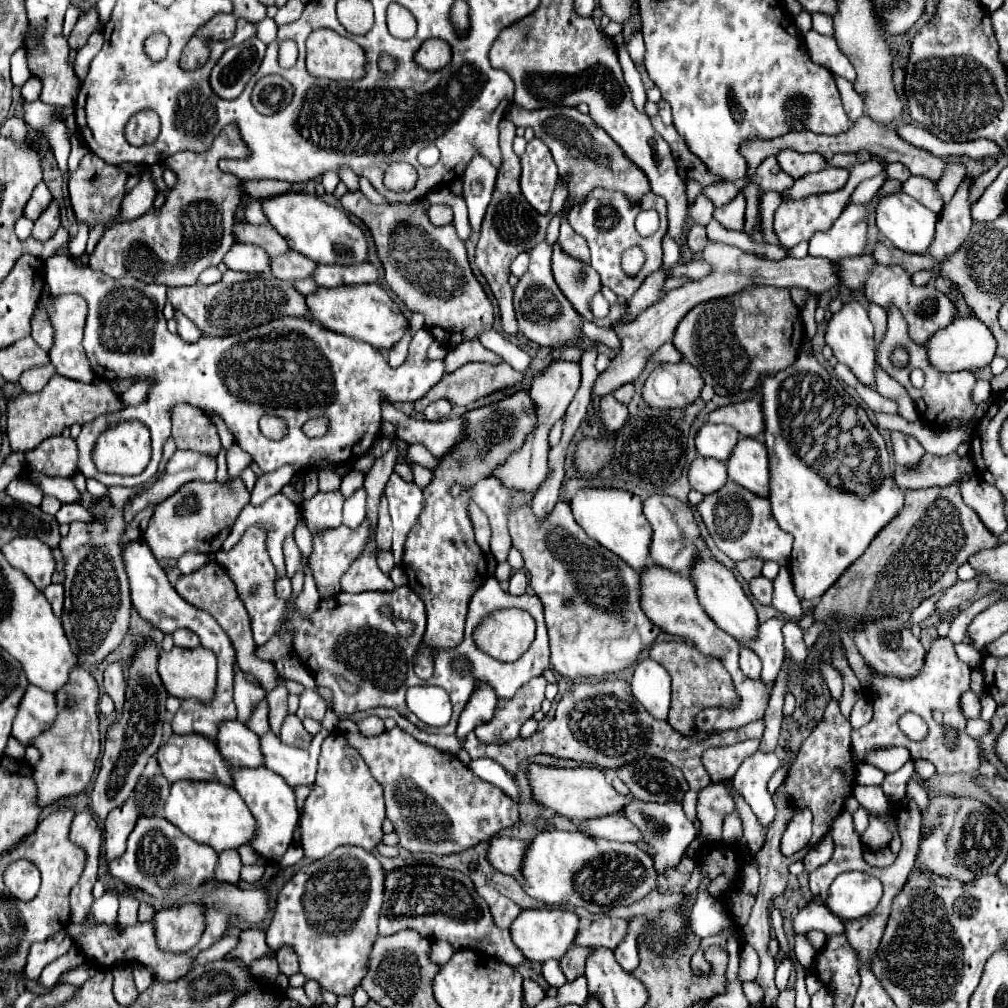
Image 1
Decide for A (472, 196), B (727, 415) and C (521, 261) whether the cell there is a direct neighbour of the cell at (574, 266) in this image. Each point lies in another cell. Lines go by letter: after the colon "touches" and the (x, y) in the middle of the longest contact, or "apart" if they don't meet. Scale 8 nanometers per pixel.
A: apart
B: apart
C: apart

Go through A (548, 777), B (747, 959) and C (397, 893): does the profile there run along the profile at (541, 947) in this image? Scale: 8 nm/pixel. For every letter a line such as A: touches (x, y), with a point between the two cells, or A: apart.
A: apart
B: apart
C: touches (517, 946)

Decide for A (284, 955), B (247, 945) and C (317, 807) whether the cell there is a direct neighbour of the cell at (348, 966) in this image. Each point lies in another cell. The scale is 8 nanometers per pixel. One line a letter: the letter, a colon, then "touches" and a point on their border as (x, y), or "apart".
A: touches (294, 952)
B: touches (266, 942)
C: touches (340, 846)

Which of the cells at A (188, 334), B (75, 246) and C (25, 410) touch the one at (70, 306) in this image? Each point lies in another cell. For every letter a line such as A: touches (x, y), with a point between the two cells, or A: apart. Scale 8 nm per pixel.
A: apart
B: apart
C: touches (74, 379)

